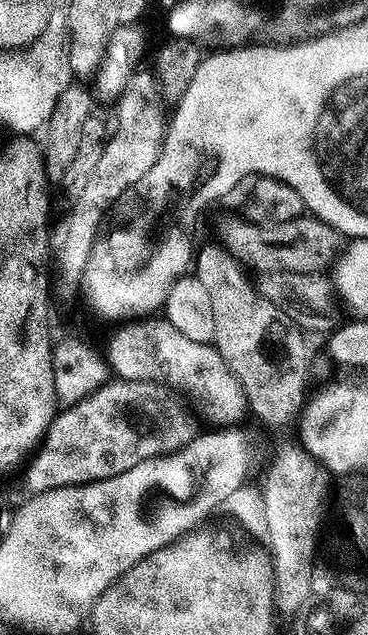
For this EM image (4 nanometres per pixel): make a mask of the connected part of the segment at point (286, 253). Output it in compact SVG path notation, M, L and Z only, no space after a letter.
M304 213L296 219L268 222L250 223L247 219L227 215L219 223L218 238L236 259L247 265L252 263L255 269L323 271L332 266L341 247L341 235L328 223L323 223L310 213Z

